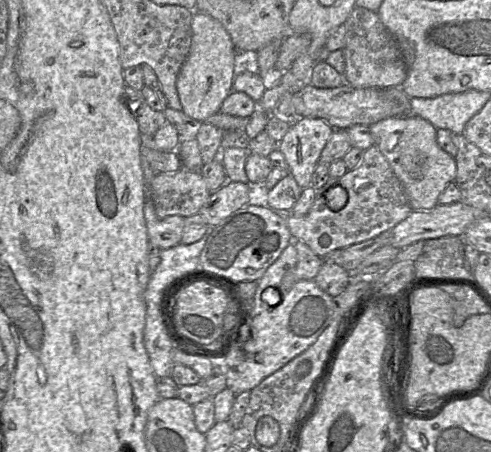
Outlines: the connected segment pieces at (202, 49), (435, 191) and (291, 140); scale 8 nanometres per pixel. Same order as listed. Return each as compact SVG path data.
M193 11L191 22L191 47L178 73L176 89L182 111L193 119L204 122L220 111L225 98L232 91L234 77L245 71L247 64L241 64L229 34L219 21L208 14Z
M414 114L386 118L370 125L369 129L374 144L378 146L402 183L412 211L435 207L439 195L456 177L455 159L438 145L437 129L427 120Z
M320 118L294 120L277 144L288 164L288 172L301 188L310 186L321 152L334 128Z

